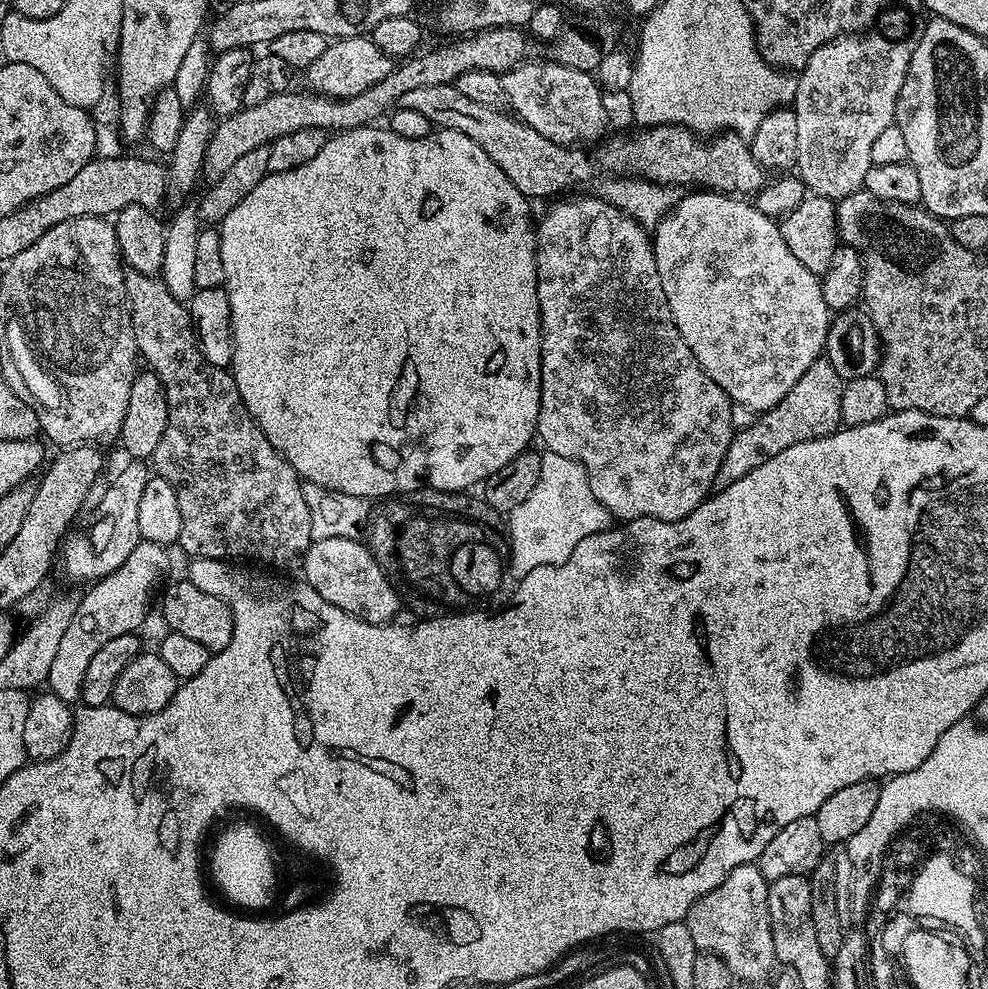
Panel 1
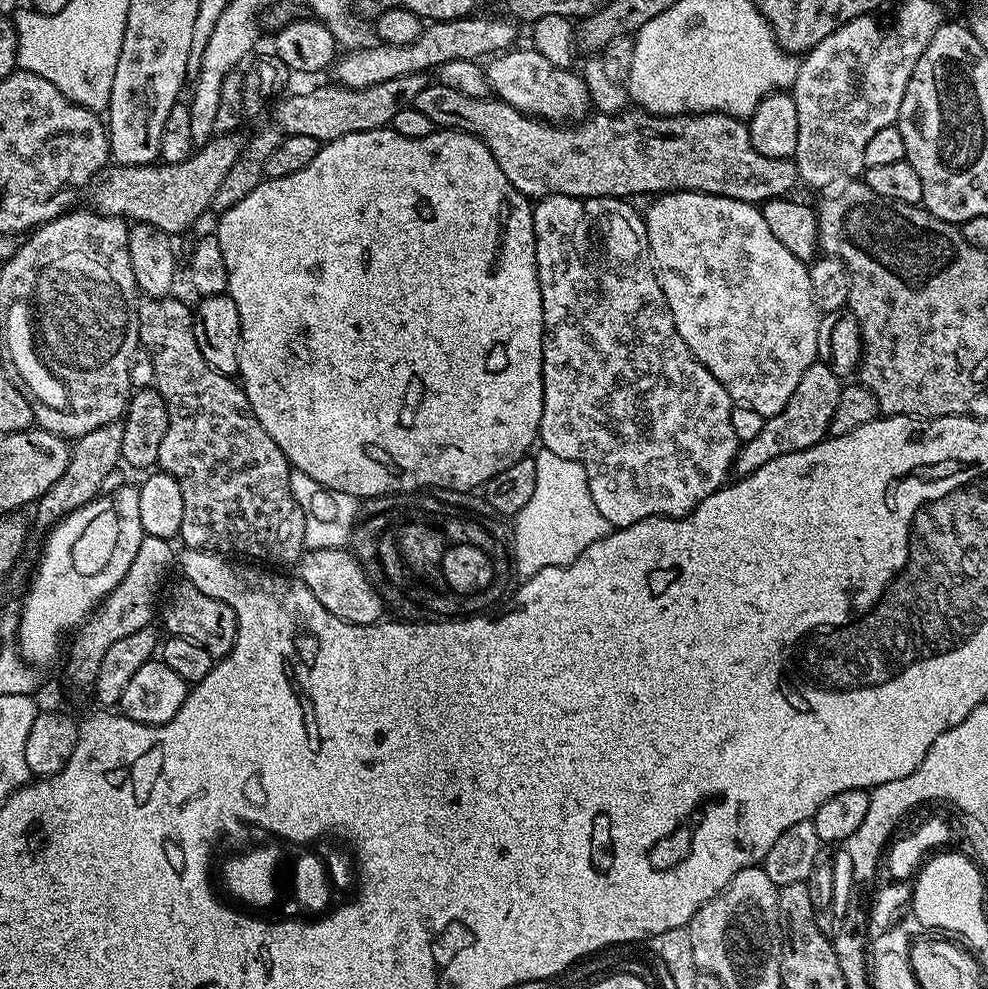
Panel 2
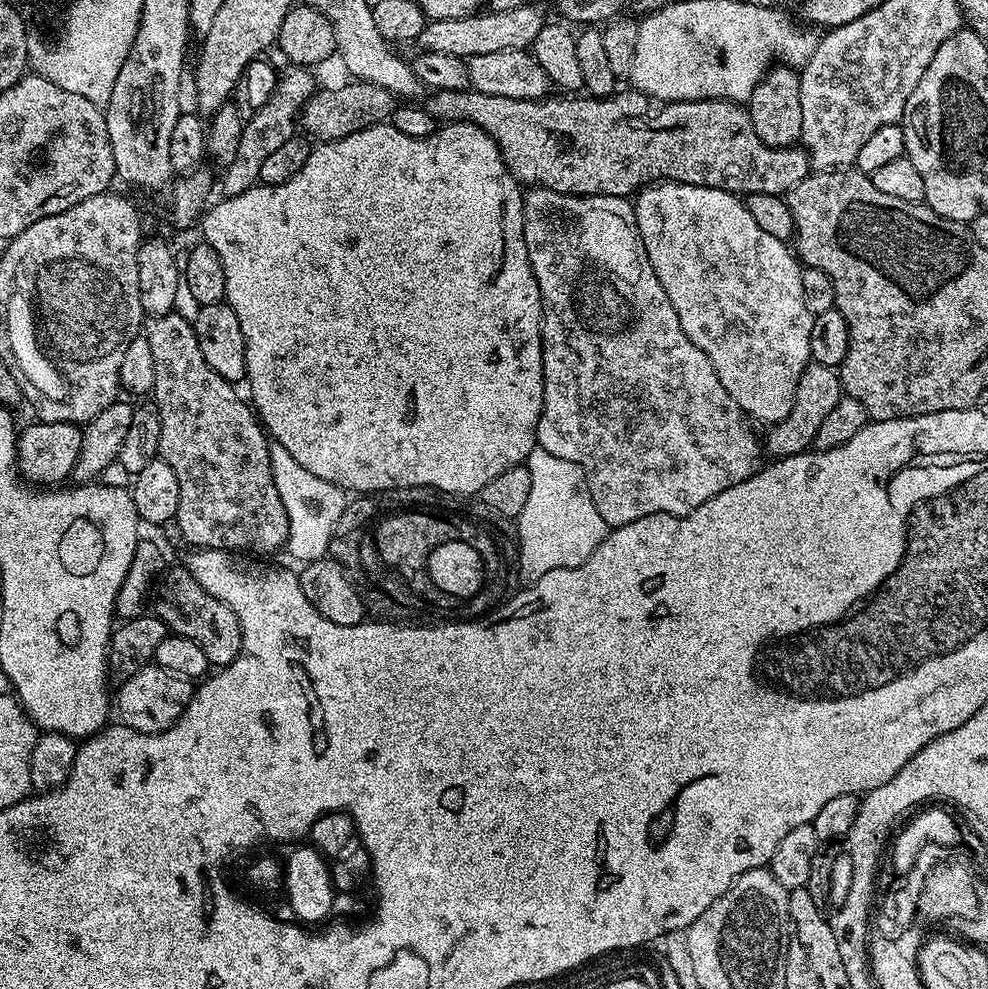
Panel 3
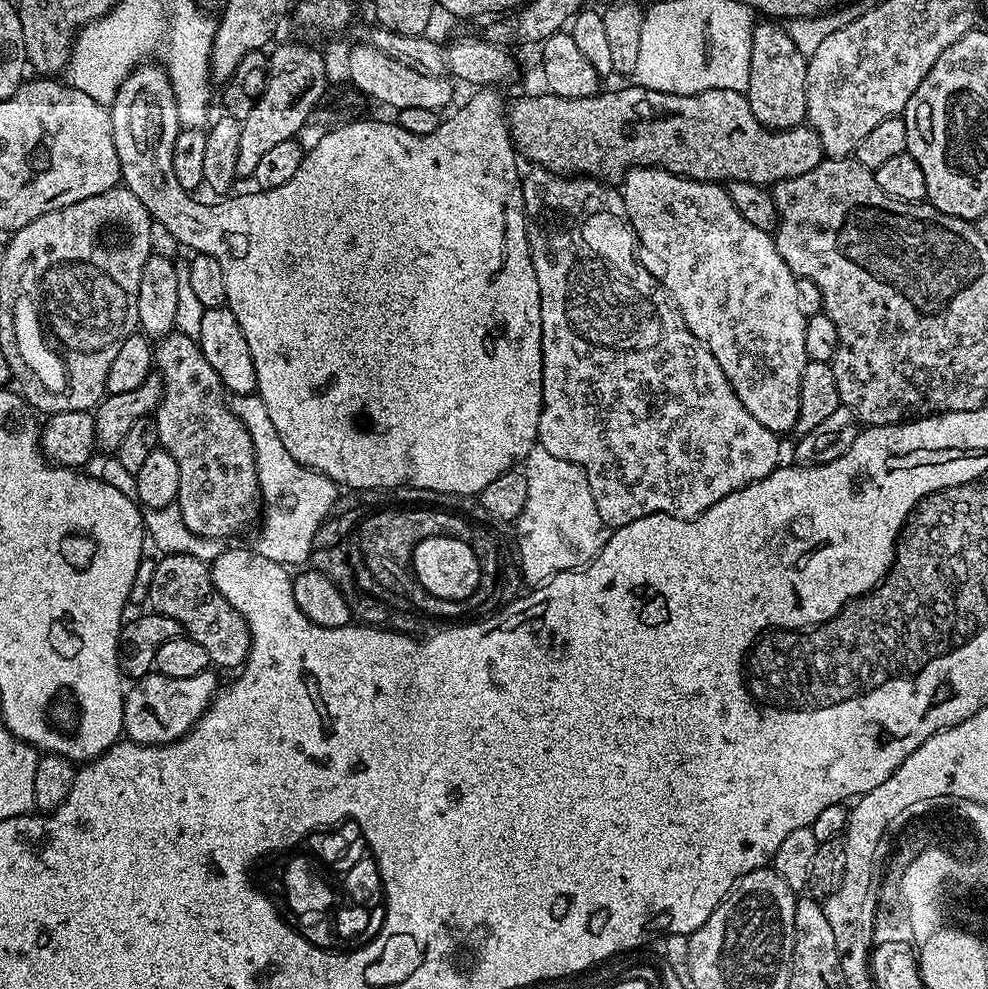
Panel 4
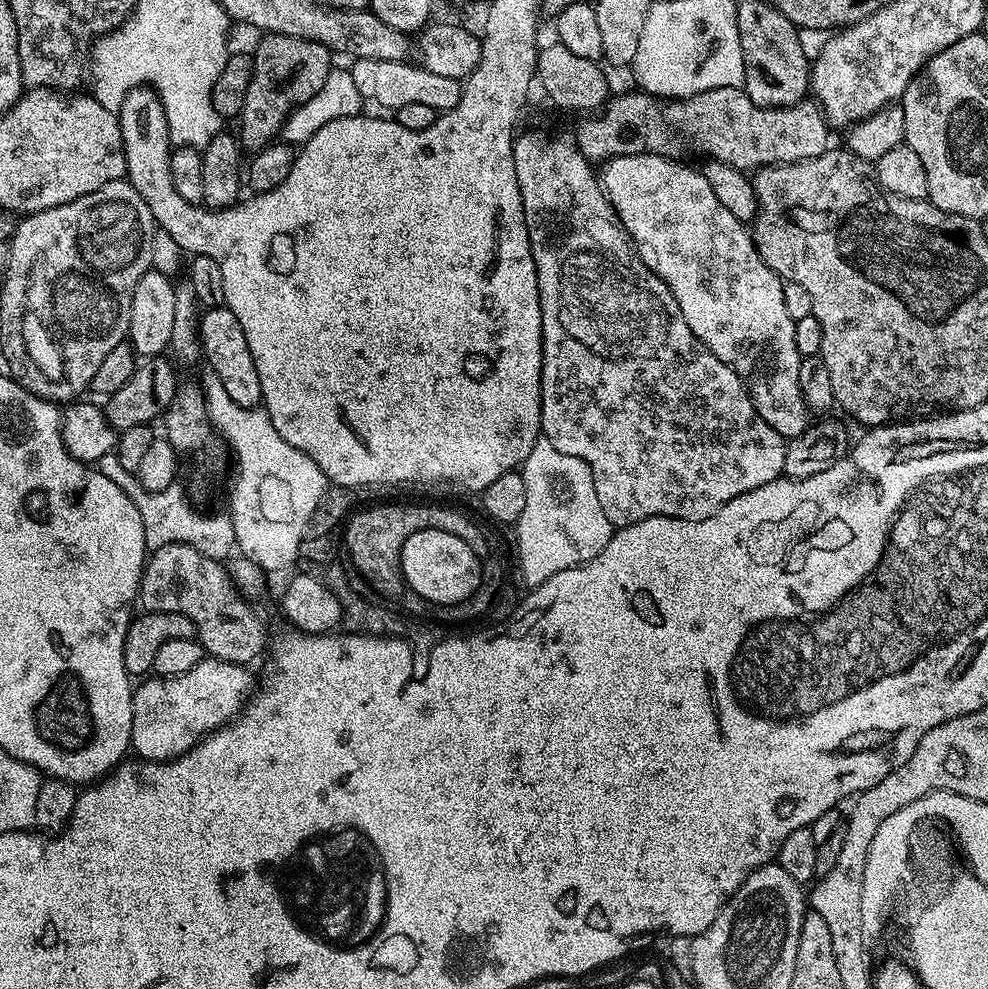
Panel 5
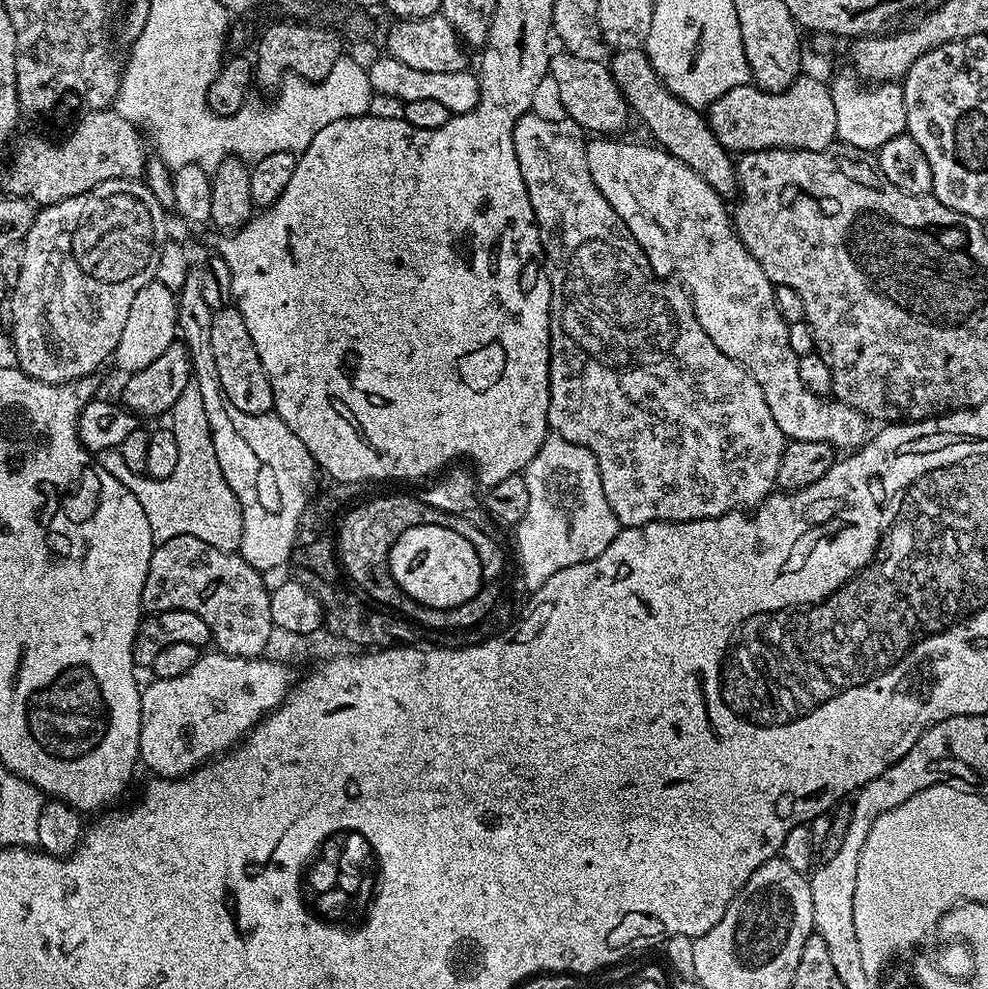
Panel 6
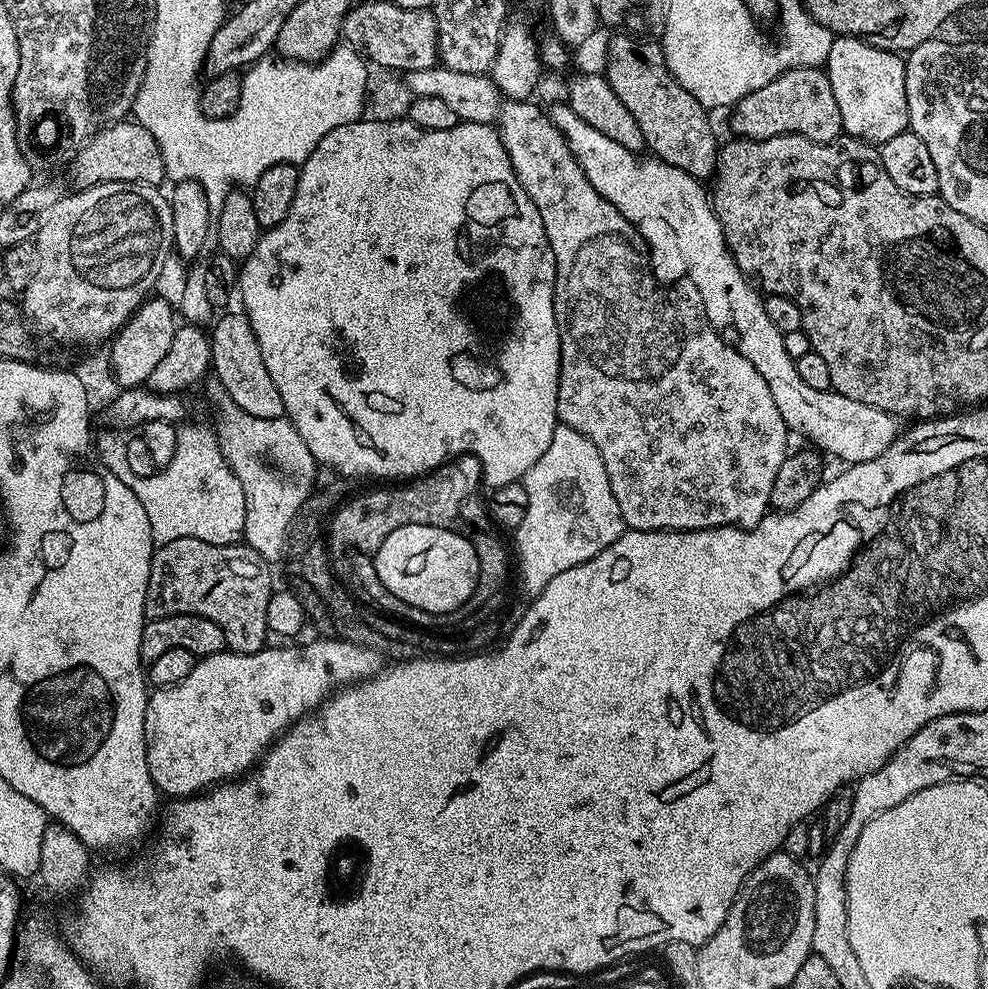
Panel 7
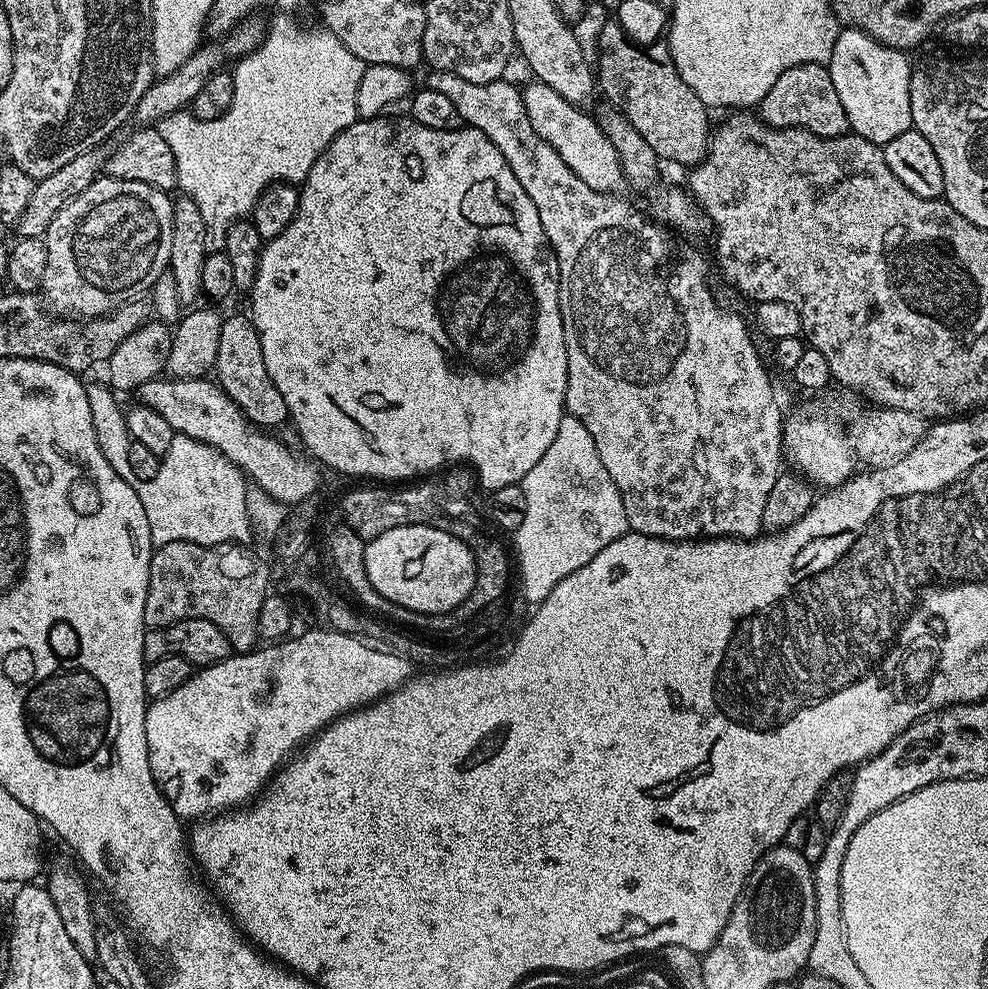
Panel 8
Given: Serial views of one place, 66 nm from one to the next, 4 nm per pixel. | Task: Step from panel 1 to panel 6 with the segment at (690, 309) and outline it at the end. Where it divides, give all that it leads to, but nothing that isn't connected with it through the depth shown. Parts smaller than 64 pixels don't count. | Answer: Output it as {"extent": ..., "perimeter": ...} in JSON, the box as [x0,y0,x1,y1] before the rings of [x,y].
{"extent":[587,138,870,450],"perimeter":[[[592,138],[587,141],[590,178],[594,178],[594,186],[598,186],[602,198],[606,198],[610,206],[614,206],[614,214],[622,218],[641,248],[661,248],[672,259],[683,287],[692,298],[694,314],[698,322],[702,322],[702,330],[710,334],[714,346],[718,346],[718,350],[722,350],[726,358],[738,362],[751,374],[754,382],[758,382],[762,395],[766,398],[766,406],[770,406],[770,415],[774,422],[778,422],[778,430],[782,430],[788,440],[826,442],[837,450],[862,447],[870,436],[868,417],[855,412],[841,400],[816,396],[802,382],[798,374],[800,357],[790,347],[789,324],[784,321],[782,314],[778,314],[776,289],[770,278],[766,278],[766,270],[758,266],[756,259],[741,242],[729,205],[713,188],[706,186],[706,182],[702,182],[702,178],[698,178],[698,174],[694,174],[690,166],[678,162],[678,158],[674,158],[663,148],[651,143],[627,144],[618,139],[622,138]]]}

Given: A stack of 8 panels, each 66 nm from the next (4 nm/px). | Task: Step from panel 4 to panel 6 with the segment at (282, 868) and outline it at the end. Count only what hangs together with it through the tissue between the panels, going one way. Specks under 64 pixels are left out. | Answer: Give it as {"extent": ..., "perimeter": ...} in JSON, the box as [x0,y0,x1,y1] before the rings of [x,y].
{"extent":[296,828,382,932],"perimeter":[[[332,828],[328,836],[320,836],[312,852],[304,856],[304,864],[300,864],[300,876],[296,876],[296,892],[300,896],[300,908],[312,916],[312,920],[324,922],[324,928],[336,928],[336,932],[360,932],[364,924],[372,916],[374,903],[380,896],[380,877],[382,870],[372,854],[368,836],[360,832],[360,828]]]}

